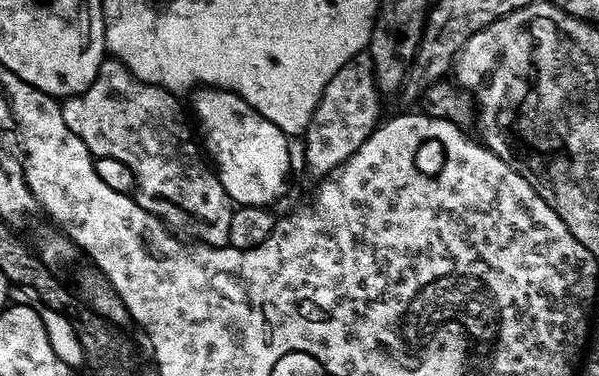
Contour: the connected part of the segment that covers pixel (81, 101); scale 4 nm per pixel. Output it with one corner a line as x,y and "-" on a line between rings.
109,57
100,65
100,74
94,80
94,84
90,84
86,92
74,98
63,99
60,111
66,124
80,137
82,144
86,144
93,156
122,160
122,164
130,168
141,199
165,202
166,205
181,210
186,217
200,222
200,234
204,237
201,239
207,245
227,246
234,203
229,198
226,188
222,188
215,169
206,161
198,142
196,147
196,142
192,139
192,130
184,119
184,110
176,98
179,97
173,91
163,90
161,86
138,80
117,58

